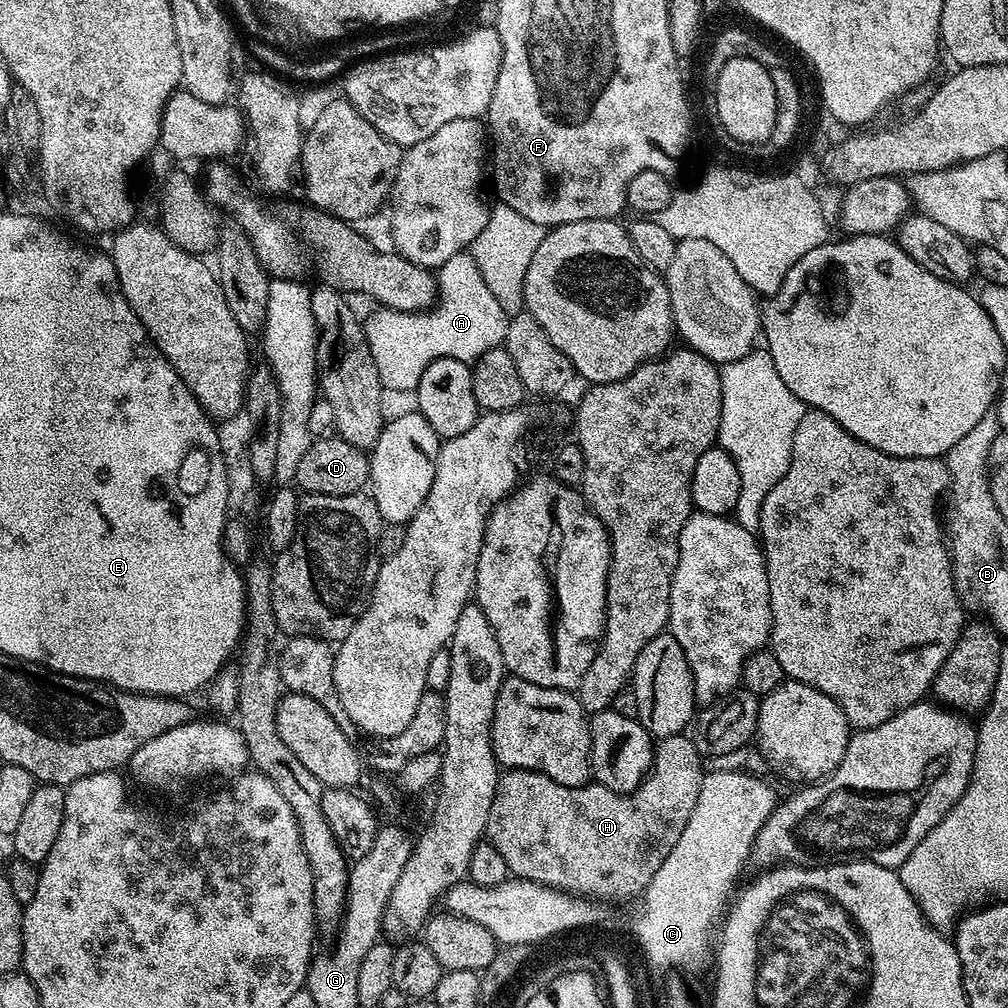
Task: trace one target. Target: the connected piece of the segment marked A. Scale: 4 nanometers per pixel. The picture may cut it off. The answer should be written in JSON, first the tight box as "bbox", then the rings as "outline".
{"bbox":[363,250,509,393],"outline":[[[465,250],[454,254],[438,270],[438,303],[431,310],[426,312],[399,312],[393,308],[383,306],[375,309],[369,320],[363,321],[364,332],[370,342],[370,354],[374,354],[374,362],[378,366],[380,382],[389,393],[408,392],[415,393],[418,382],[430,366],[438,358],[458,358],[474,362],[486,350],[494,350],[501,347],[506,338],[508,329],[509,314],[499,304],[498,298],[491,293],[490,286],[483,280],[478,266],[475,264],[471,251]]]}

